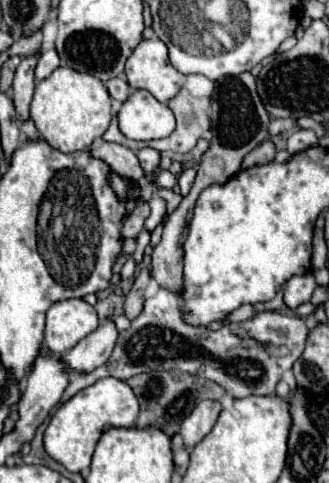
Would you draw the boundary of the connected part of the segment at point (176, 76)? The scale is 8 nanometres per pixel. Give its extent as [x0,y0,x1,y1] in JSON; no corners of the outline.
[125,38,185,102]

